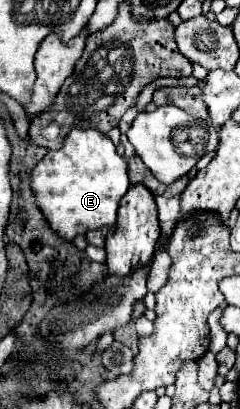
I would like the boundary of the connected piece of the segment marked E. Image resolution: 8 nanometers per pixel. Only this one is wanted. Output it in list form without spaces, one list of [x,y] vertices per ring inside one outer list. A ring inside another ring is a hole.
[[[73,128],[59,150],[51,150],[31,170],[31,190],[37,208],[45,216],[49,228],[63,240],[73,242],[77,234],[101,226],[113,226],[117,206],[129,188],[127,162],[117,154],[113,142],[97,130]]]

